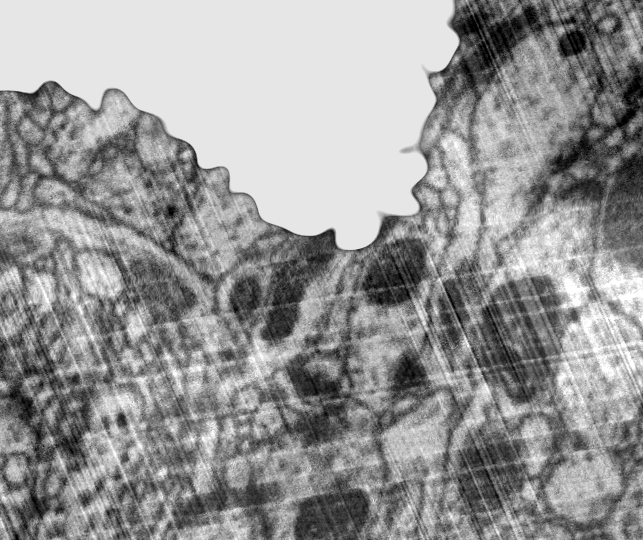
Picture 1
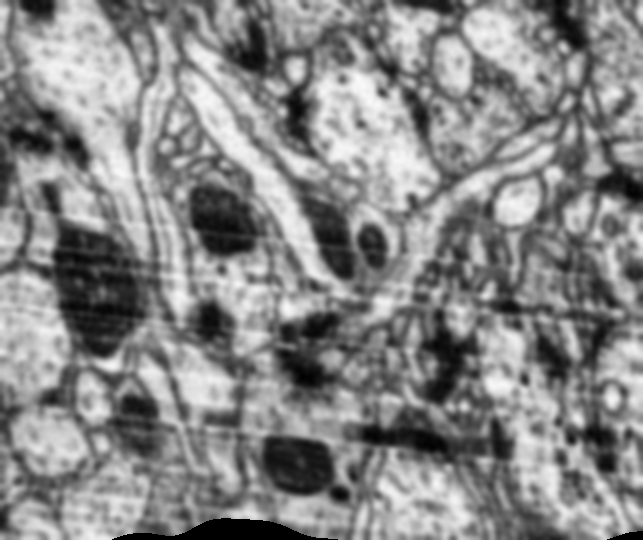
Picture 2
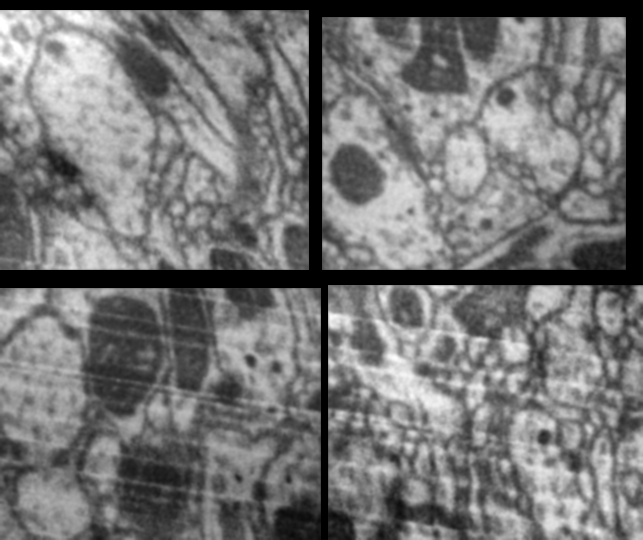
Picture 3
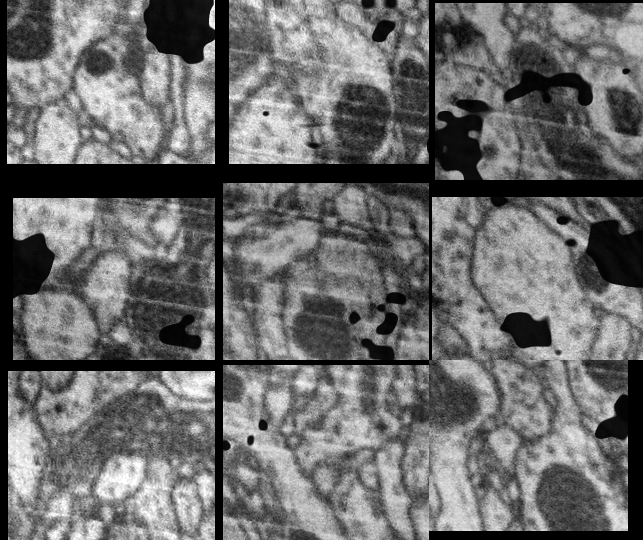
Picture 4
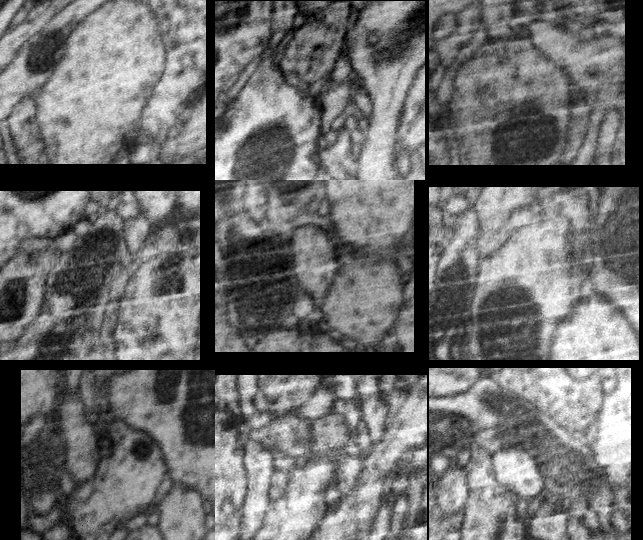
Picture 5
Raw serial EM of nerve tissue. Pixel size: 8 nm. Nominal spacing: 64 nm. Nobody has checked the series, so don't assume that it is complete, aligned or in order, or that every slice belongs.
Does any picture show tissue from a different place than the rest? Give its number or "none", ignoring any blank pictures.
none

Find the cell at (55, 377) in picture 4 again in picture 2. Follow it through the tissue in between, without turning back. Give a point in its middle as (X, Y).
(451, 65)

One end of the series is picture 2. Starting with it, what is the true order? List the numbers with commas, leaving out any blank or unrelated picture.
2, 1, 3, 5, 4

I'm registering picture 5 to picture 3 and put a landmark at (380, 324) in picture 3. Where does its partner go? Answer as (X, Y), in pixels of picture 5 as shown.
(39, 320)

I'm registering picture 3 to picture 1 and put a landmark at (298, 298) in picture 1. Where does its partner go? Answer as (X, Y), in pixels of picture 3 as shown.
(350, 312)

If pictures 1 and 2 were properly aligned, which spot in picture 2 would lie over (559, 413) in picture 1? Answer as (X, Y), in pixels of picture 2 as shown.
(66, 368)

